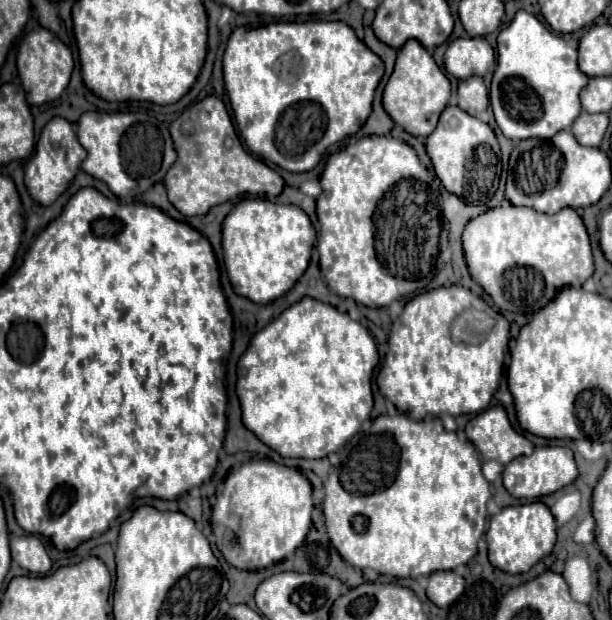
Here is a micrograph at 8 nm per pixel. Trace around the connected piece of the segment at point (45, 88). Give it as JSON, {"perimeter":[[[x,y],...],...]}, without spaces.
{"perimeter":[[[38,29],[26,35],[26,43],[22,39],[18,49],[18,75],[22,81],[22,87],[26,91],[26,101],[30,105],[44,105],[60,97],[60,93],[68,87],[74,59],[70,49],[48,29]]]}

